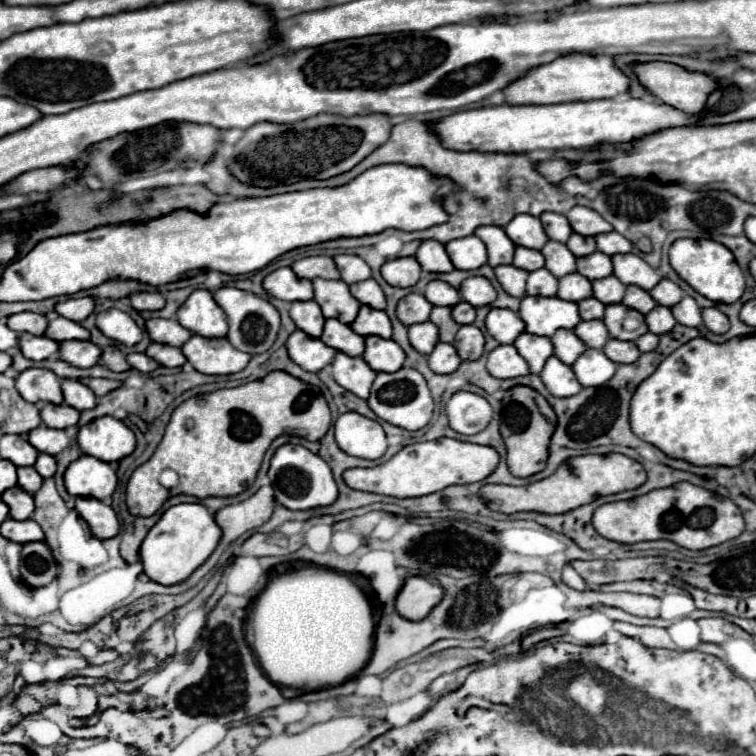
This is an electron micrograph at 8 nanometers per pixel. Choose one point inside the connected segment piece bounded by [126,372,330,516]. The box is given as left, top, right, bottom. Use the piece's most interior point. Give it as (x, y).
(215, 442)

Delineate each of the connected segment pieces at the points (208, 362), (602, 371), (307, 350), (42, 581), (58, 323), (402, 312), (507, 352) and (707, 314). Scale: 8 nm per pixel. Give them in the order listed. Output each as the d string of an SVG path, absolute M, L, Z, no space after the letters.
M192 334L192 338L182 346L182 352L186 360L202 374L234 374L244 370L250 362L250 356L236 352L226 338L212 340Z
M594 348L582 352L578 360L572 364L576 378L584 388L586 386L598 388L600 384L606 384L614 376L616 368L618 366L612 364L612 360L608 360L608 356L604 356L602 350L594 350Z
M296 330L286 340L286 350L292 362L296 362L306 372L318 372L332 362L336 350L328 348L322 340L308 336L302 330Z
M44 542L24 544L20 558L20 576L28 586L48 586L56 578L56 570L56 560Z
M54 316L48 322L48 328L46 328L44 336L52 338L56 342L64 342L64 340L90 340L90 332L86 328L82 328L82 324L72 322L68 318L62 318L62 316Z
M408 294L398 302L396 316L408 328L412 324L426 322L430 316L430 310L432 310L432 304L428 304L428 300L422 294Z
M498 346L488 354L488 372L494 378L516 378L530 374L526 360L516 352L514 346Z
M704 308L702 310L702 320L704 320L704 326L714 334L724 334L730 328L728 316L724 316L718 308Z

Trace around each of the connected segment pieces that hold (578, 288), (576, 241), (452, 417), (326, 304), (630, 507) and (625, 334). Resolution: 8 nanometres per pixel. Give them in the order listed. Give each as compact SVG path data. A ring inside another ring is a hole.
M578 272L566 274L560 278L560 288L558 288L558 298L570 300L570 302L580 302L584 298L592 296L592 282L584 278Z
M572 234L572 236L568 238L566 246L568 246L568 250L570 250L576 258L588 256L588 254L592 254L592 252L596 250L594 238L592 238L592 236L580 236L580 234Z
M456 392L446 404L450 428L458 434L478 434L492 420L492 406L472 392Z
M316 278L314 284L314 300L322 308L326 318L338 318L344 324L352 324L360 310L360 302L350 294L348 286L342 280L324 280Z
M680 482L626 502L602 504L592 516L592 526L600 536L622 544L670 540L688 550L704 550L740 536L744 532L744 518L732 500L720 498L714 492L690 482Z
M610 304L610 306L606 306L606 314L604 314L602 320L604 320L610 336L616 338L616 340L636 340L638 336L648 332L644 316L640 312L636 312L636 310L632 310L632 308L624 308L624 304ZM628 318L638 320L638 328L634 328L634 330L626 328L624 322Z

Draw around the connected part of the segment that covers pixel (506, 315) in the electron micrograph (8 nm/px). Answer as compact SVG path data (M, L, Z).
M492 308L486 316L486 330L500 344L512 344L524 332L524 322L512 310Z

